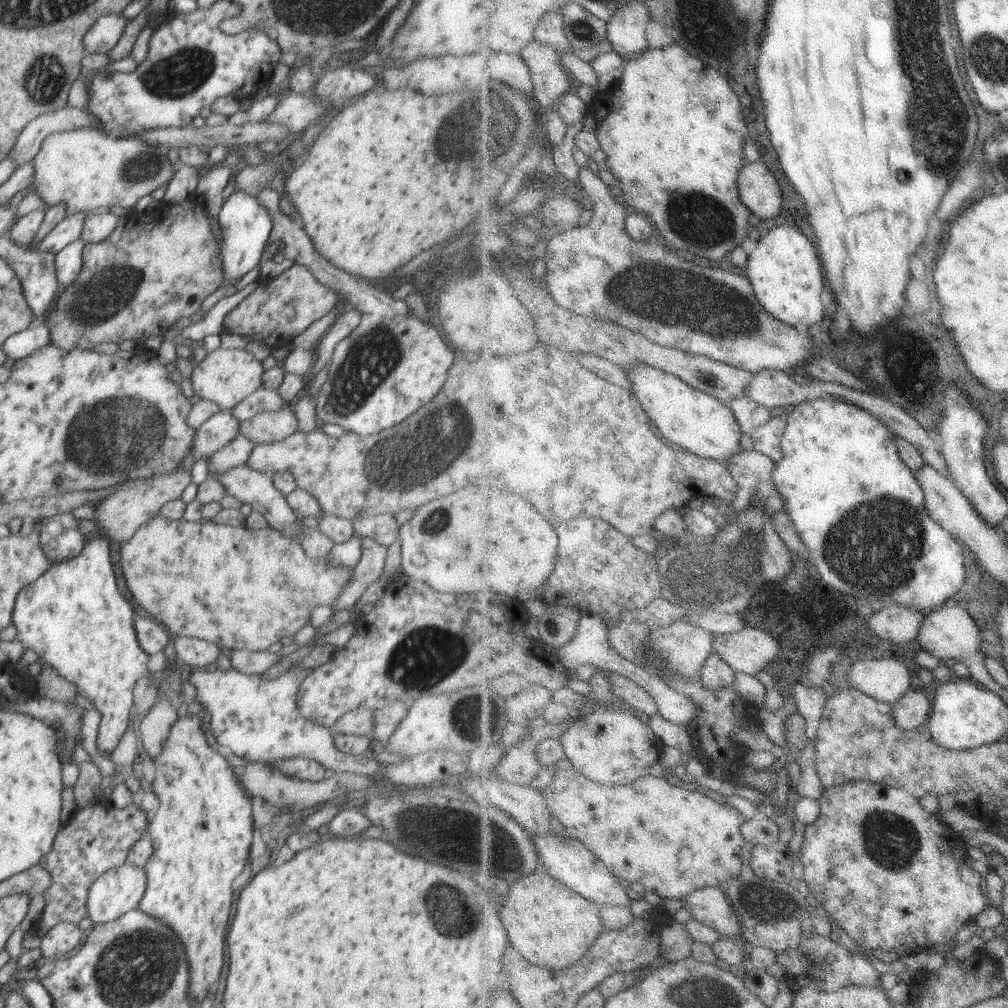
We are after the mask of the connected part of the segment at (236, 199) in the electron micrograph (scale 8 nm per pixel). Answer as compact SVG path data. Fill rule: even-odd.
M236 190L221 206L218 216L218 224L222 230L222 244L219 245L219 261L223 271L221 286L232 286L259 265L264 245L269 240L272 221L267 208L257 200L257 194L250 196Z

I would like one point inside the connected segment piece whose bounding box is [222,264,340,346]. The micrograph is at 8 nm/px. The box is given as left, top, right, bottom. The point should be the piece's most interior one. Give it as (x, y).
(280, 308)

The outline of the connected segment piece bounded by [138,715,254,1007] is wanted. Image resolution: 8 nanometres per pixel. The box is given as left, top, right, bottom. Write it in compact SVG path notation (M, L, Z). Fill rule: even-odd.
M187 715L177 720L171 726L162 754L154 760L157 778L152 788L158 795L160 808L156 810L156 814L152 814L152 822L147 826L154 852L150 862L145 864L147 885L138 908L146 916L152 916L166 924L182 942L189 964L187 992L198 1001L198 1007L203 998L211 992L215 993L216 982L224 966L224 948L234 896L232 882L244 870L254 838L252 799L236 782L236 776L228 766L226 758L222 758L216 750L208 746L202 732L206 728L206 722Z

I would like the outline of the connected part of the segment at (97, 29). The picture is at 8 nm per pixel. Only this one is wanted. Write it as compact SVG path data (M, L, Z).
M122 12L102 15L84 35L86 54L107 54L118 44L128 20Z

